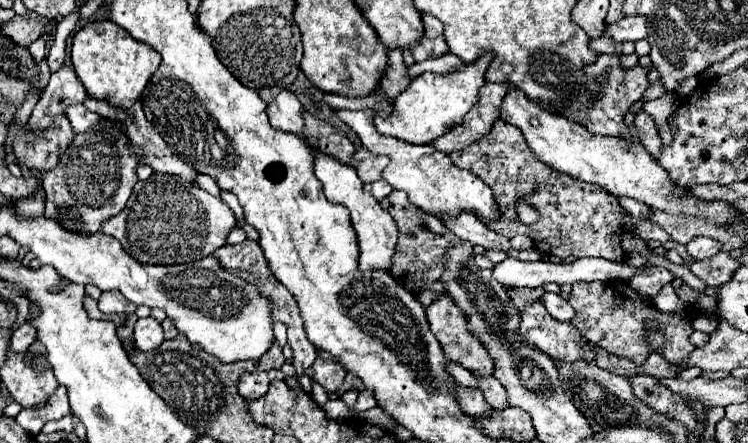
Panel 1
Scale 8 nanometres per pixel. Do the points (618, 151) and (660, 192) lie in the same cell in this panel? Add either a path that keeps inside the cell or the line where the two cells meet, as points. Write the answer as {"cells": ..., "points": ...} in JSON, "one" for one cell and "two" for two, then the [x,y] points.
{"cells":"one","points":[[638,173]]}

